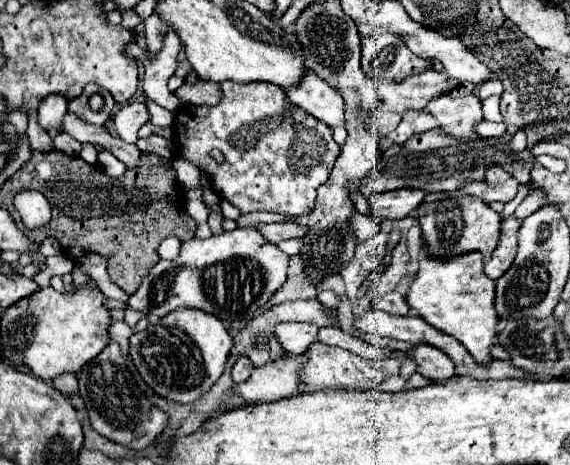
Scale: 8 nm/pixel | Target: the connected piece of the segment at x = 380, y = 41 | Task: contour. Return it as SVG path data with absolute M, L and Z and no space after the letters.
M400 36L362 38L362 70L374 80L402 80L430 66L432 60L414 56Z

